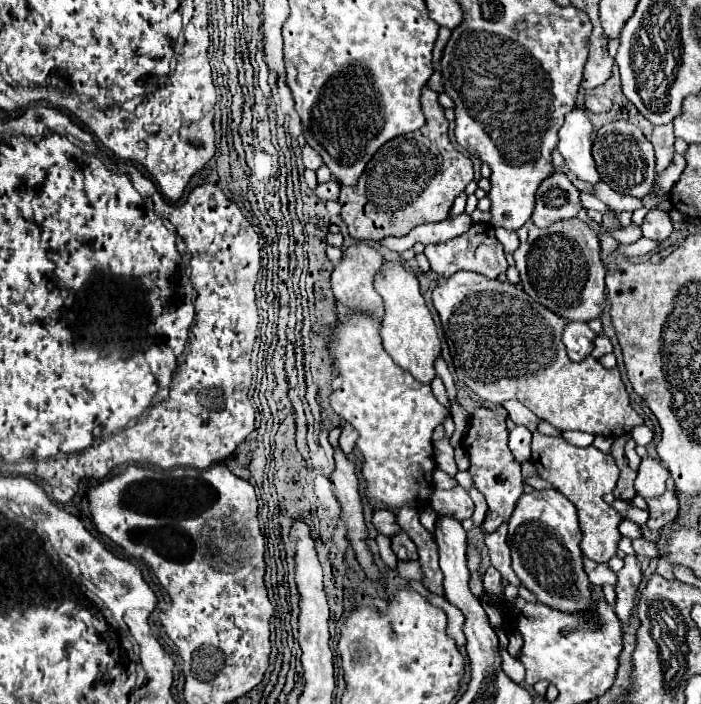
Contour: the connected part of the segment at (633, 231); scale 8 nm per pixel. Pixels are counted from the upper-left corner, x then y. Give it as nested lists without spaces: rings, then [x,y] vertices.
[[[630,224],[630,226],[626,226],[624,230],[622,230],[622,234],[612,234],[620,244],[632,244],[632,242],[636,242],[636,240],[640,240],[642,238],[642,232],[640,232],[640,226],[636,226],[636,224]]]

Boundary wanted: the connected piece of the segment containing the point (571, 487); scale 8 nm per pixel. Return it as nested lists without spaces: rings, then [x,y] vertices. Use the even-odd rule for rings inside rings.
[[[534,432],[532,464],[536,466],[540,478],[550,482],[578,508],[578,520],[582,530],[580,548],[584,556],[594,562],[608,562],[612,556],[616,556],[616,544],[622,538],[618,532],[622,516],[604,502],[604,496],[614,490],[620,474],[614,458],[606,452],[596,450],[594,446],[576,448],[568,444],[562,436],[544,436],[540,432]]]

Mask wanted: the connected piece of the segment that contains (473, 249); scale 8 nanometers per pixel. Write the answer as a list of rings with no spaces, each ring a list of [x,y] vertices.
[[[486,222],[472,224],[468,232],[464,232],[462,236],[458,236],[454,240],[428,244],[424,254],[430,260],[432,270],[442,278],[448,278],[448,276],[452,276],[454,272],[460,272],[460,270],[472,270],[472,272],[478,272],[478,274],[494,280],[494,278],[498,278],[500,274],[504,274],[508,270],[502,244],[494,236],[494,226],[490,226]]]

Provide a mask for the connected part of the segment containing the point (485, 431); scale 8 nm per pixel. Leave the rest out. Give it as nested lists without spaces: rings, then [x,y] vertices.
[[[498,406],[494,410],[488,408],[476,408],[472,416],[472,424],[462,440],[462,448],[470,454],[470,476],[474,482],[474,488],[478,488],[486,502],[488,512],[482,522],[484,532],[494,532],[502,522],[506,522],[518,502],[518,498],[524,492],[524,480],[520,474],[520,464],[514,460],[510,448],[508,448],[508,428],[506,428],[508,412]]]

